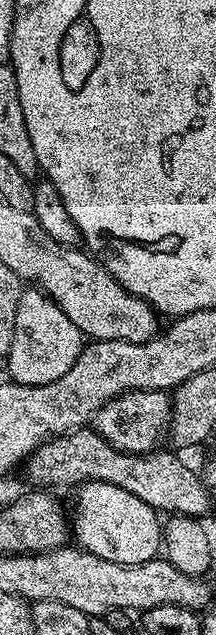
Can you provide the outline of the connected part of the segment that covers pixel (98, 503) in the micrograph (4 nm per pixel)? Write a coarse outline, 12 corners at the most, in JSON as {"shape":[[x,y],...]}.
{"shape":[[85,483],[74,539],[138,565],[162,551],[162,519],[118,485]]}

